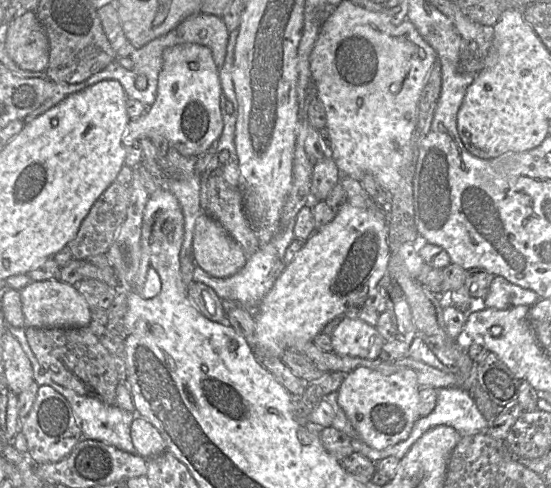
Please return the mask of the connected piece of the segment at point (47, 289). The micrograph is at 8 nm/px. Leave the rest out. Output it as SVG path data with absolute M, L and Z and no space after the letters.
M60 279L32 281L21 291L26 327L86 328L91 323L91 308L75 286Z

